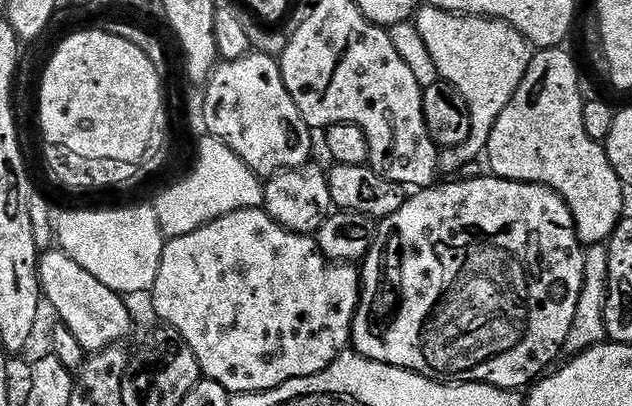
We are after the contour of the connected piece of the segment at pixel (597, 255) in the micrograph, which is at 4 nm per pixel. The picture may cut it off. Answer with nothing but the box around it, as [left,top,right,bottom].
[544,243,609,375]

